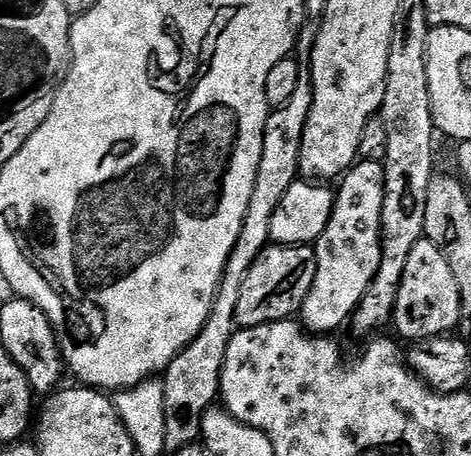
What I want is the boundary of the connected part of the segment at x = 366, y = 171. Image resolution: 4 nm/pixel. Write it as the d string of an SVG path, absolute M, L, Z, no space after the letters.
M356 161L342 175L335 195L333 216L315 243L317 276L301 311L301 322L312 335L327 336L355 313L369 284L381 268L383 255L383 205L387 181L382 162Z

